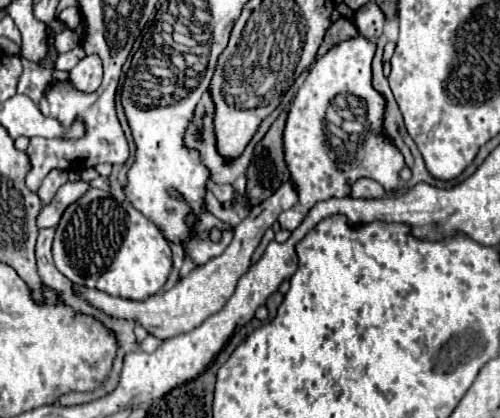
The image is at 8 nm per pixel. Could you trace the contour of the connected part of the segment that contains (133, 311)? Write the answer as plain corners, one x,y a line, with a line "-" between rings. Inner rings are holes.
286,182
276,190
276,194
272,194
260,206
254,206
250,210
250,214
234,228
234,238
232,238
230,246
224,250
224,254
208,260
202,266
196,266
188,276
180,278
170,290
160,292
156,296
150,296
144,302
126,300
126,298
114,298
114,296
110,296
106,292
90,290
86,286
76,286
76,284
74,284
74,292
80,294
92,306
96,306
100,312
104,312
104,314
108,314
112,318
138,322
140,326
144,326
148,330
148,334
152,334
152,336
156,336
160,340
172,338
176,334
190,332
192,328
200,326
204,322
204,318
216,314
224,306
224,302
232,296
232,290
236,288
236,282
248,270
252,252
256,250
256,246
258,246
262,234
266,232
266,228
270,228
278,220
280,212
292,208
294,204
296,204
296,188
290,182

